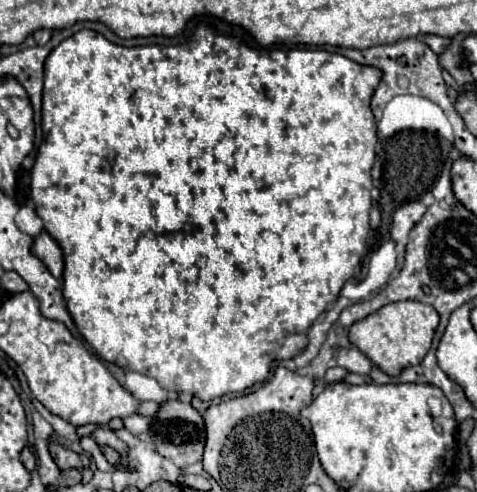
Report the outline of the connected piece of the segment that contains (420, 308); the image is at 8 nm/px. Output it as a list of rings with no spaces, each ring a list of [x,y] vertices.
[[[398,301],[384,305],[362,321],[356,321],[350,327],[350,341],[384,373],[398,375],[404,367],[416,365],[426,357],[438,321],[440,317],[432,305],[424,305],[418,301]]]

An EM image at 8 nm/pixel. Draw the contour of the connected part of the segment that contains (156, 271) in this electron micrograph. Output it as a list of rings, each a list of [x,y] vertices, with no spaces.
[[[198,25],[196,33],[192,35],[190,41],[182,43],[182,45],[147,45],[139,47],[124,47],[110,43],[104,35],[94,33],[90,29],[82,29],[78,33],[74,33],[72,37],[64,39],[48,57],[44,63],[44,95],[42,95],[42,131],[44,131],[44,141],[38,147],[36,153],[36,163],[32,167],[32,199],[36,205],[36,213],[38,217],[44,221],[44,229],[48,231],[48,235],[60,245],[62,253],[64,253],[64,299],[66,299],[66,307],[76,323],[76,329],[80,331],[80,335],[90,343],[90,347],[98,353],[98,357],[106,363],[114,363],[124,371],[138,371],[142,375],[148,375],[152,379],[156,379],[166,391],[174,391],[174,393],[188,393],[192,397],[198,397],[200,401],[208,403],[216,397],[222,397],[226,393],[238,393],[238,391],[246,391],[256,383],[262,383],[268,373],[270,373],[270,365],[272,361],[282,361],[282,359],[294,359],[296,355],[300,355],[306,345],[308,345],[308,329],[310,325],[316,321],[316,317],[320,313],[326,311],[326,307],[330,303],[334,303],[340,295],[342,285],[354,275],[356,265],[360,263],[360,257],[364,255],[366,249],[366,235],[370,229],[370,207],[372,207],[372,197],[370,197],[370,189],[372,189],[372,163],[374,163],[374,147],[376,147],[376,121],[374,115],[370,111],[370,97],[374,93],[374,89],[378,87],[378,81],[382,77],[382,71],[376,67],[366,67],[366,65],[358,65],[338,53],[328,53],[322,49],[280,49],[280,51],[260,51],[260,49],[252,49],[244,43],[238,45],[238,39],[232,37],[218,37],[218,33],[208,27],[208,25]]]

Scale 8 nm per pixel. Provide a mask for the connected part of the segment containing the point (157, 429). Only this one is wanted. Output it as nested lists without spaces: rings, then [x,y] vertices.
[[[178,399],[164,401],[164,403],[160,403],[156,415],[152,417],[148,437],[152,439],[156,451],[162,457],[170,459],[178,467],[186,467],[186,465],[202,459],[202,451],[204,451],[204,443],[206,443],[204,419],[200,417],[200,413],[190,403],[184,403]]]

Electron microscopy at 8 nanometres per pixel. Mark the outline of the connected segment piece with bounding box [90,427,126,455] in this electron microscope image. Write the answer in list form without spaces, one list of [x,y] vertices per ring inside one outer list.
[[[98,427],[90,437],[92,437],[98,445],[108,445],[108,447],[116,449],[120,455],[124,455],[124,453],[126,453],[126,445],[124,445],[122,441],[118,441],[118,439],[116,439],[116,435],[112,433],[112,429],[110,429],[110,427]]]

